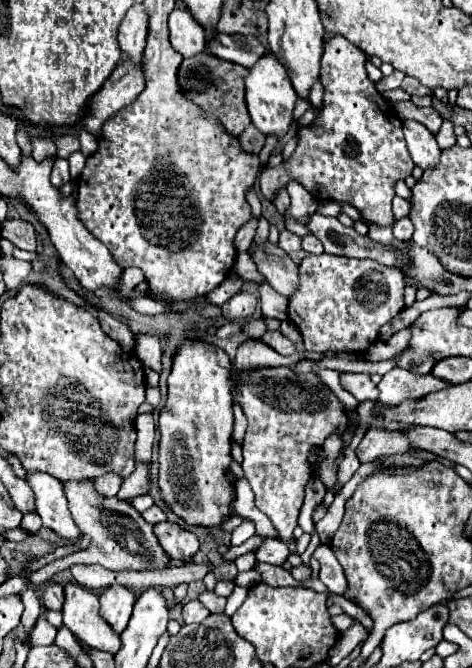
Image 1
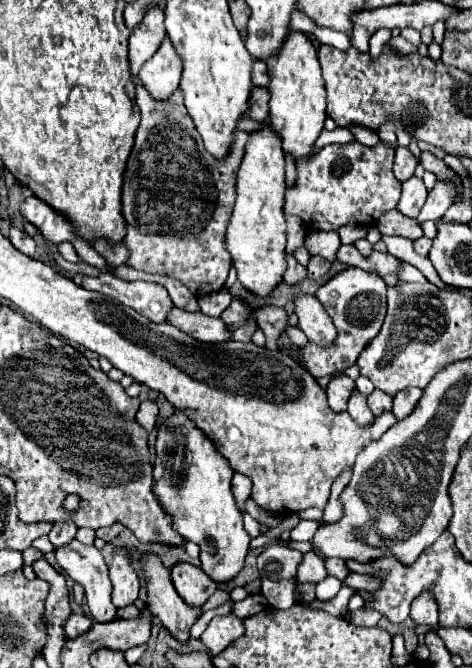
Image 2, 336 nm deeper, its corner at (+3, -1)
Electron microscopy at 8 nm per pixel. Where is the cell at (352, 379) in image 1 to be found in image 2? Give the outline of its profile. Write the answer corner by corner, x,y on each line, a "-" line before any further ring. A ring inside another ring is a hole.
353,389
351,397
347,401
347,411
359,425
367,425
367,423
373,421
373,413
369,411
367,397
359,389

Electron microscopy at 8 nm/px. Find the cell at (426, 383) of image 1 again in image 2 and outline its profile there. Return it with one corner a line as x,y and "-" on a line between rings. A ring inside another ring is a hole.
375,389
375,391
367,397
367,403
369,403
369,409
373,411
373,415
379,415
379,413
389,411
389,409
393,407
393,397
391,397
391,395
385,395
385,391

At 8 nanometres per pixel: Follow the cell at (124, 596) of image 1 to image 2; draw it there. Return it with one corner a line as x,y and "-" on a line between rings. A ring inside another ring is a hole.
119,549
113,557
113,563
109,567
109,577
113,583
113,605
117,609
131,605
139,595
141,583
123,549

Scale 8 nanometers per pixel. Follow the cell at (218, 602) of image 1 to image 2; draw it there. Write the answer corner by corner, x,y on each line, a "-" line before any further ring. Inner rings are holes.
145,553
141,557
141,567
147,583
147,609
151,611
151,615
159,617
163,627
167,627
173,637
187,641
189,629
203,615
203,609
189,607
181,599
181,595
177,595
171,573
163,565
159,555

